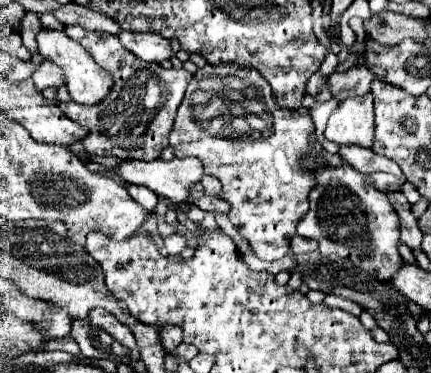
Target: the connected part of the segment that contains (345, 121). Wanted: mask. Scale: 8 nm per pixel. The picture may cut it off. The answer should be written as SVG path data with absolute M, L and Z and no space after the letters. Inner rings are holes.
M373 96L347 98L329 116L325 138L335 144L359 144L371 148L373 142Z

